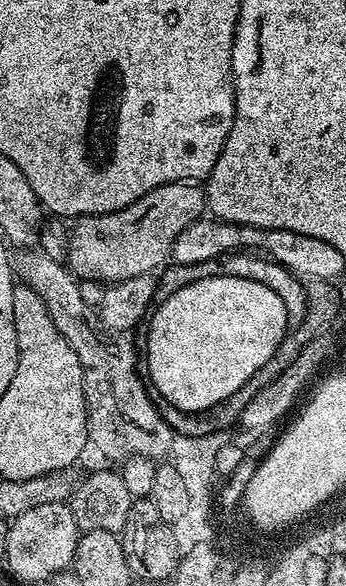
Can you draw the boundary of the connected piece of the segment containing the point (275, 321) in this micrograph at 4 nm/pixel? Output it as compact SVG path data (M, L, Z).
M214 276L210 279L202 279L187 284L186 287L180 288L178 292L174 292L164 303L157 305L147 319L148 343L146 351L148 351L148 374L146 370L146 378L150 383L151 389L157 395L160 393L159 397L163 401L174 404L174 408L184 410L188 414L198 414L202 410L214 408L214 404L227 402L230 396L234 396L234 392L238 392L238 388L242 388L242 384L246 384L246 372L258 369L260 362L267 360L268 355L273 352L275 344L278 341L277 332L283 325L283 314L284 309L280 301L277 301L276 297L273 297L273 294L268 293L268 290L263 288L262 284L255 283L254 280L239 279L238 276Z

